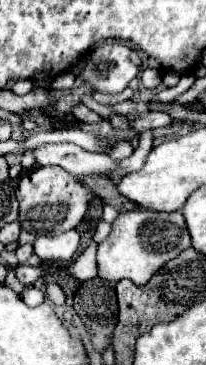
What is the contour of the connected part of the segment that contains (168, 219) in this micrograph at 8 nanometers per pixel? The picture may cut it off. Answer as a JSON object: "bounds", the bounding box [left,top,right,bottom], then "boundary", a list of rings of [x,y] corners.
{"bounds":[98,212,190,286],"boundary":[[[120,212],[118,218],[112,222],[110,236],[98,244],[98,276],[108,282],[120,282],[128,278],[136,286],[144,286],[158,268],[162,268],[168,260],[176,258],[188,246],[190,234],[182,212]]]}

